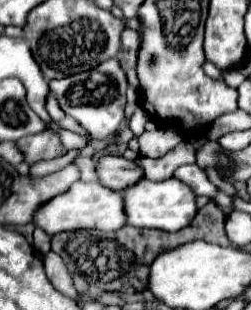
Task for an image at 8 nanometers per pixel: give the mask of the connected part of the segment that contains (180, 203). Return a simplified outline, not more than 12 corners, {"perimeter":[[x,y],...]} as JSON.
{"perimeter":[[176,177],[124,193],[128,225],[174,231],[198,211]]}

